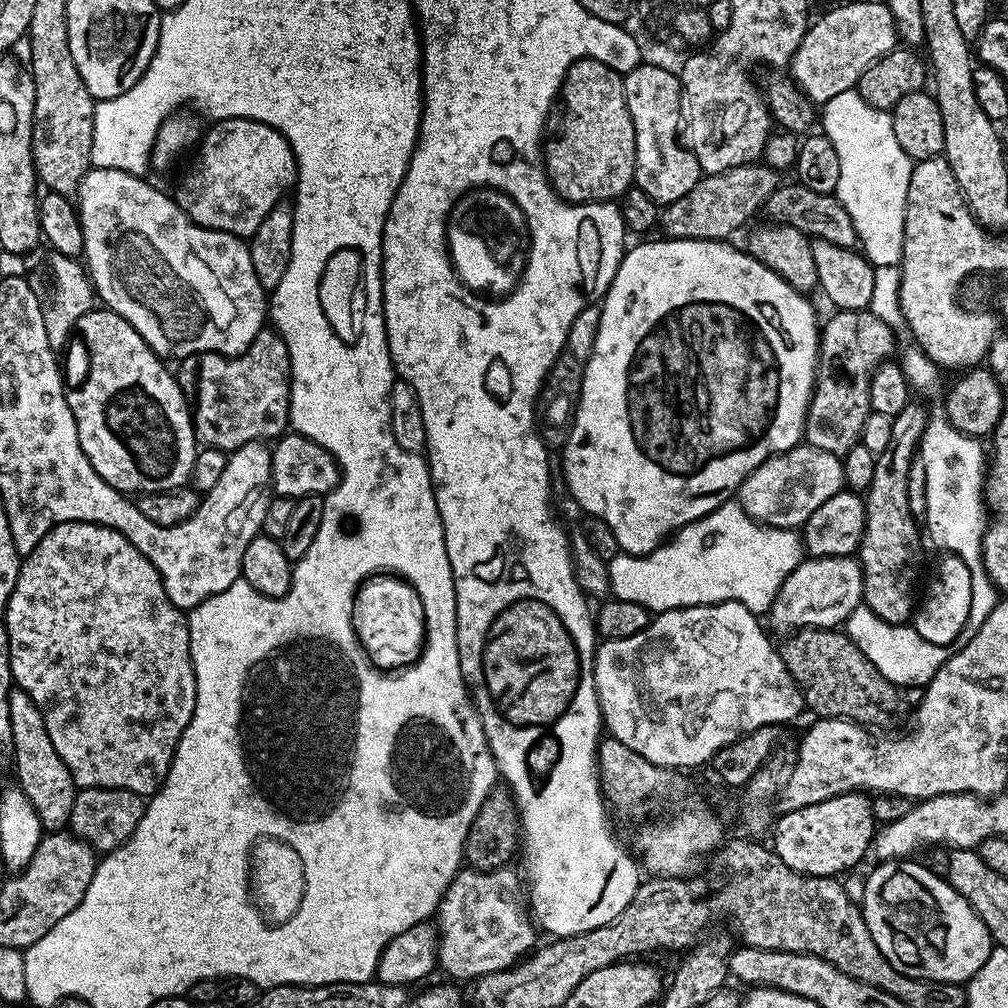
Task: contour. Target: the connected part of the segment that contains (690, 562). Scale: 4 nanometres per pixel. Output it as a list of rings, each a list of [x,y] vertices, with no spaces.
[[[738,502],[718,506],[701,520],[690,522],[679,529],[667,542],[646,556],[621,554],[608,561],[611,595],[622,602],[638,602],[649,613],[659,614],[672,608],[693,608],[699,604],[725,604],[738,602],[746,610],[757,614],[767,613],[774,598],[786,582],[786,578],[805,559],[806,553],[801,537],[790,528],[771,528],[760,524],[744,513]]]

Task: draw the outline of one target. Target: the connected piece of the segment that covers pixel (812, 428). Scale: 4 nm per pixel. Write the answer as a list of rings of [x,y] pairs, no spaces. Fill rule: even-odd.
[[[836,310],[831,314],[820,328],[816,383],[808,406],[808,420],[804,423],[804,440],[813,448],[843,458],[860,443],[862,426],[866,426],[866,418],[872,411],[872,371],[897,351],[898,341],[875,311]]]

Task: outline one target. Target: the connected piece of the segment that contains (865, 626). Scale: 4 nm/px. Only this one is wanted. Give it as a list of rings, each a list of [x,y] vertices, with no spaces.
[[[867,606],[856,608],[846,622],[848,637],[878,666],[878,670],[891,684],[897,686],[909,684],[927,685],[934,674],[948,661],[949,649],[942,645],[931,645],[919,636],[908,624],[887,624],[878,614],[874,614]]]

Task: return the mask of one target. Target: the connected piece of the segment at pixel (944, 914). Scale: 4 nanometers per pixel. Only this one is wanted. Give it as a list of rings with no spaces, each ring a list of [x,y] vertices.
[[[900,858],[875,865],[864,884],[864,921],[894,970],[919,980],[963,985],[992,953],[992,933],[943,875],[935,876],[914,861]]]

